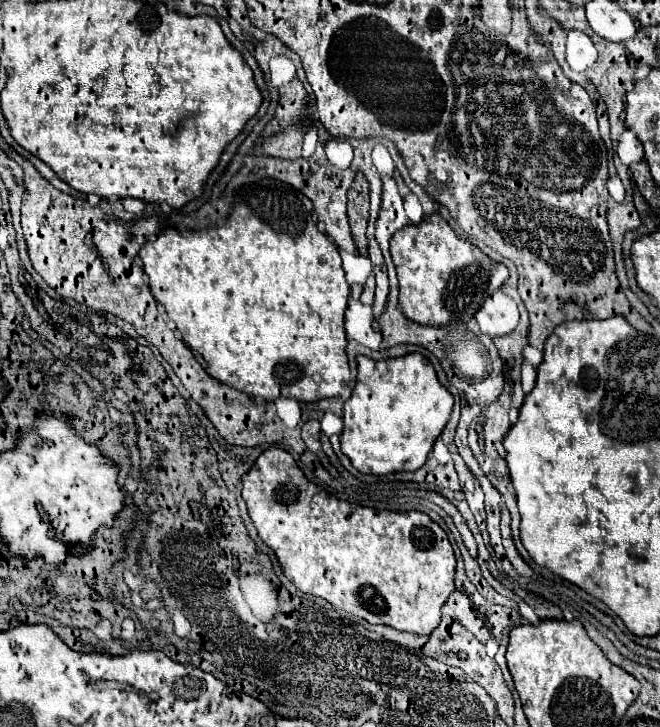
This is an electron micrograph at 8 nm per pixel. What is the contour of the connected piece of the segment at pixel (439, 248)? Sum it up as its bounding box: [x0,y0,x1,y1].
[391,216,507,326]

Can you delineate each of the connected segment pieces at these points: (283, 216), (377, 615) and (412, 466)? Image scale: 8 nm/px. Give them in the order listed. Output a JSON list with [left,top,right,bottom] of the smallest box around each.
[[139,178,351,402],[243,446,455,634],[341,352,453,474]]

